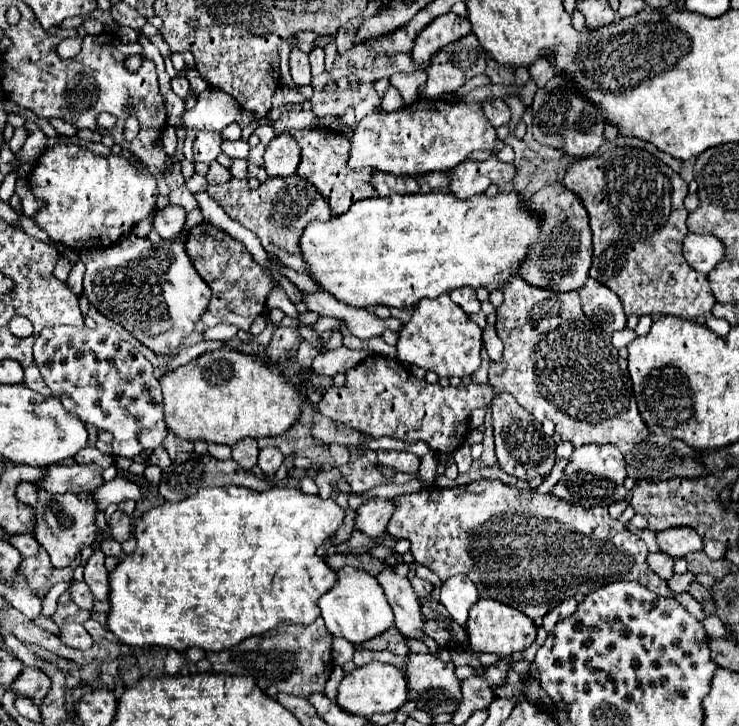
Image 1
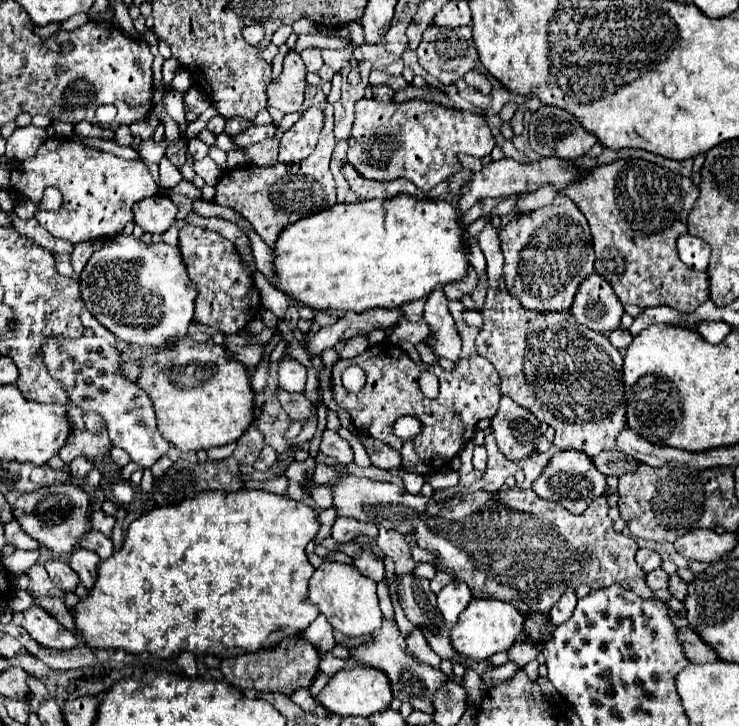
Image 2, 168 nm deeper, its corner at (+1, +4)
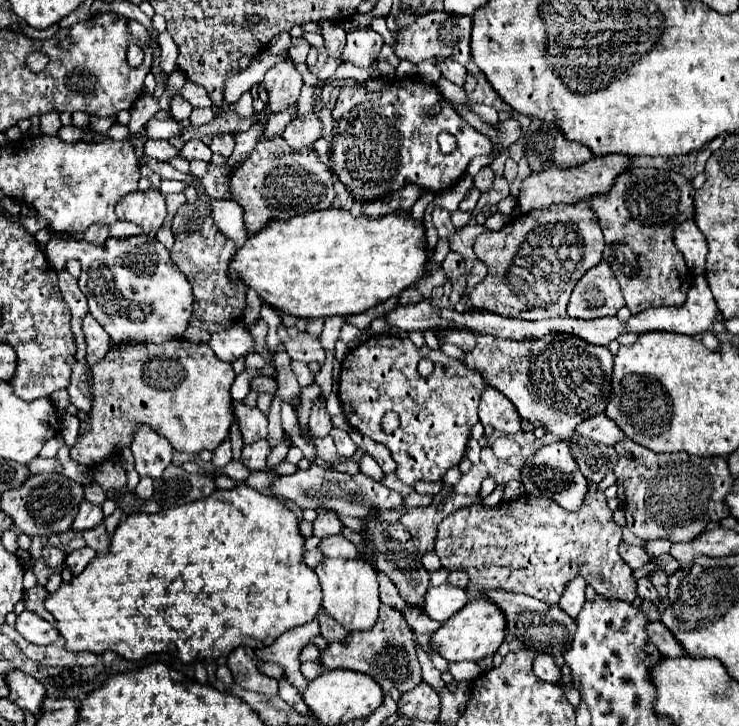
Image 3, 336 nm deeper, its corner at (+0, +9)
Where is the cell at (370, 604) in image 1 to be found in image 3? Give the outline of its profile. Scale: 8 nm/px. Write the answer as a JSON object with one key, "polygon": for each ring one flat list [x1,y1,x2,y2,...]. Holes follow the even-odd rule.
{"polygon":[[323,559,315,573,323,587,323,609,347,631,371,629,379,611,379,583,377,573,365,559]]}

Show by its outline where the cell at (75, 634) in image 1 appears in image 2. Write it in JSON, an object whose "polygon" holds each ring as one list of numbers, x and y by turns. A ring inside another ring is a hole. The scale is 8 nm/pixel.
{"polygon":[[32,606,24,612,22,626,30,632,30,636,46,648,70,650,78,644,78,636,72,630,66,630,54,616,50,616,44,608]]}

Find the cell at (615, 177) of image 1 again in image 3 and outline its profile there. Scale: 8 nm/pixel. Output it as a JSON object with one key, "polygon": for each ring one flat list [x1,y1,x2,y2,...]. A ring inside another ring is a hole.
{"polygon":[[631,167,617,177,611,193,591,199,605,235,603,259,611,265,631,315,649,307,681,307,687,301,693,277,675,249,673,229,695,213,691,191,691,183,679,173]]}

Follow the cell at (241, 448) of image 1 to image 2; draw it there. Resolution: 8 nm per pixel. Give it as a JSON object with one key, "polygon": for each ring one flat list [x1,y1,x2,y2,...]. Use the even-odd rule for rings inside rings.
{"polygon":[[250,426,246,430,246,434,242,438,236,440,236,450,234,450,234,458,240,462,240,464,246,464,246,466,252,466,260,454,260,450,264,448,264,438,260,434,258,428]]}

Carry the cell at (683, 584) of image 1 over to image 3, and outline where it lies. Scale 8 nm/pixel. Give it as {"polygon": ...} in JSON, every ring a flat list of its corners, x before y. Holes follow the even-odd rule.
{"polygon":[[649,577,639,579,639,583,637,583,637,597,641,597,641,599,644,600,651,600,656,607,659,607,661,603,661,597,659,593,653,589,653,585,649,583]]}

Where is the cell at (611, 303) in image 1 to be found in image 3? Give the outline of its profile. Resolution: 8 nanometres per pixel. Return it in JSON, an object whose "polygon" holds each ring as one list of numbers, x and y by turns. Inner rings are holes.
{"polygon":[[601,261,575,285,567,315,573,319,599,319,615,315,621,307,625,307,625,299,619,291,619,283,607,261]]}

